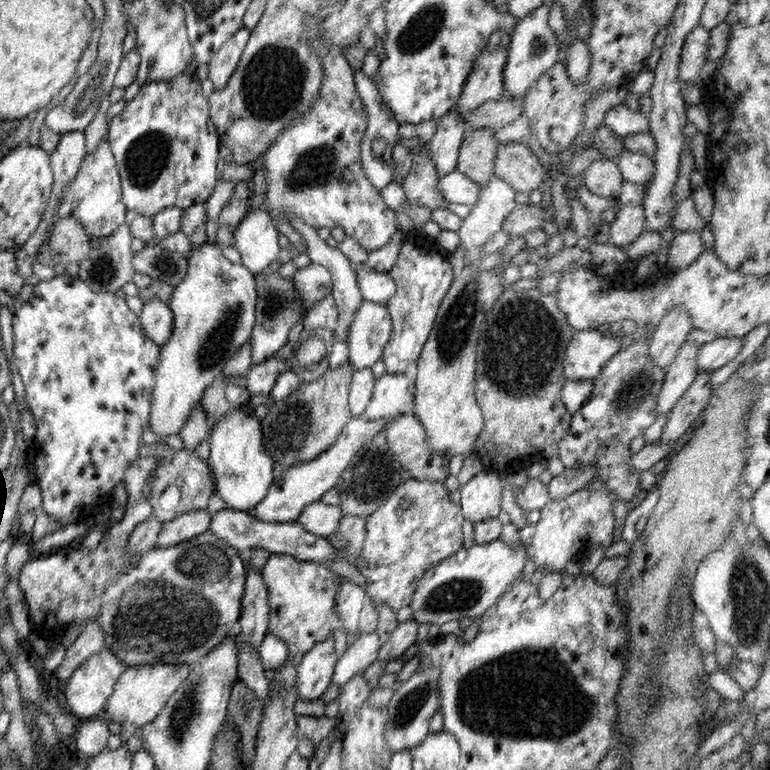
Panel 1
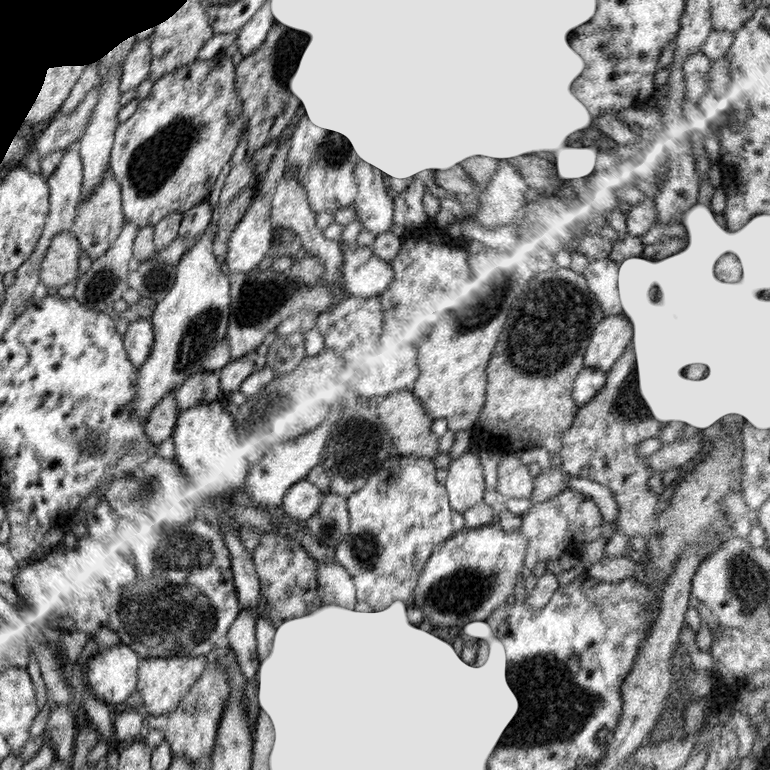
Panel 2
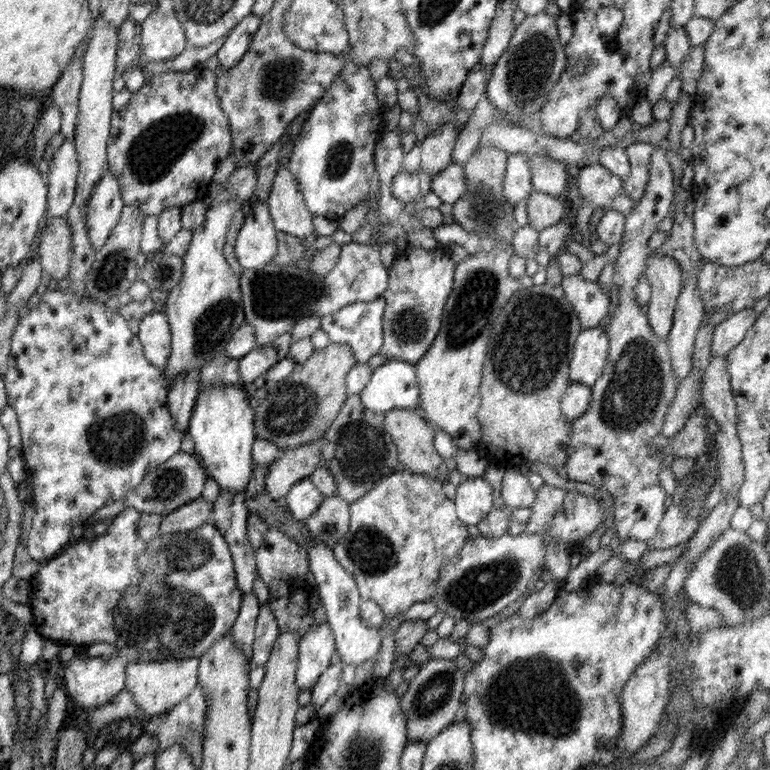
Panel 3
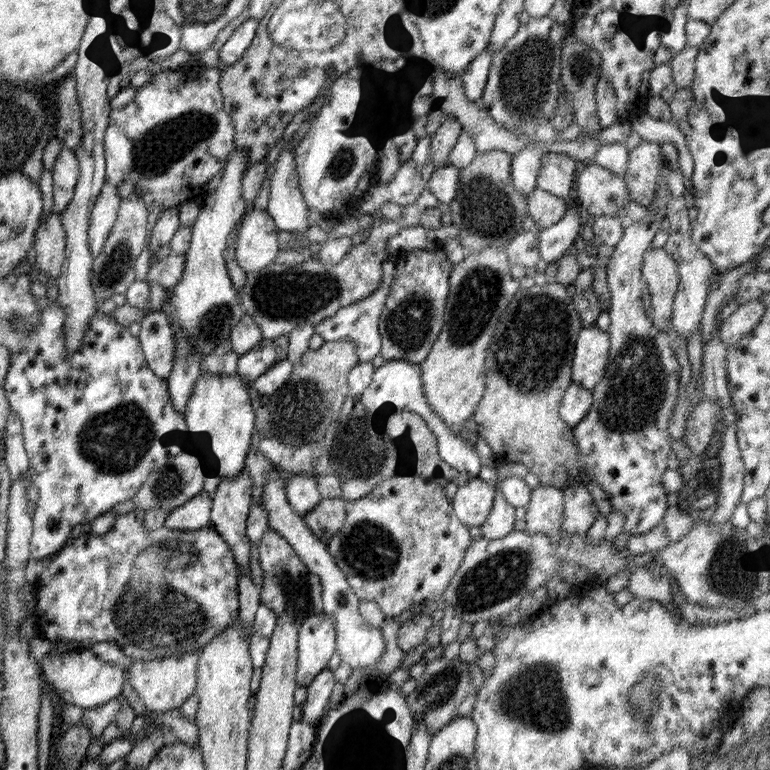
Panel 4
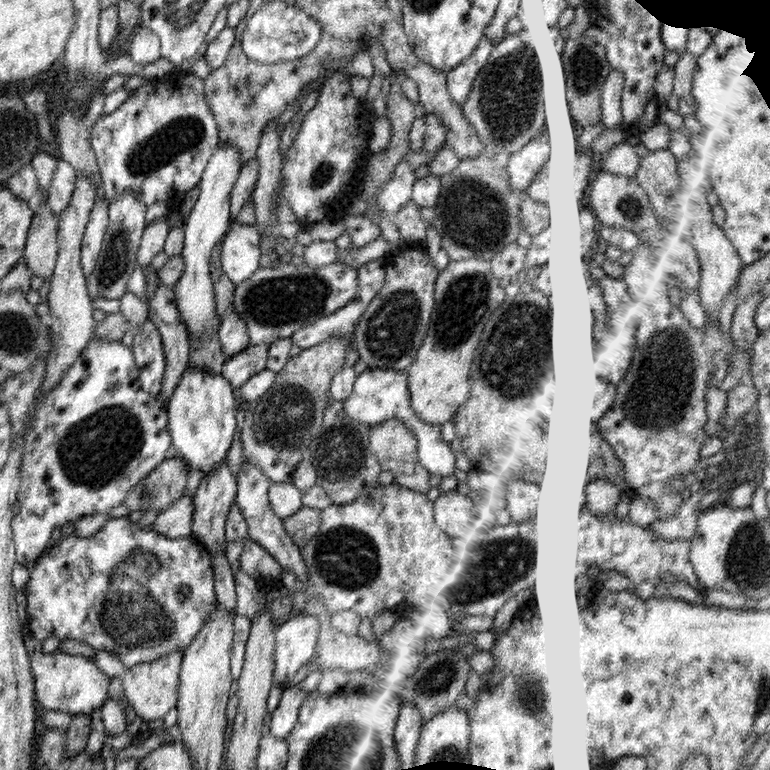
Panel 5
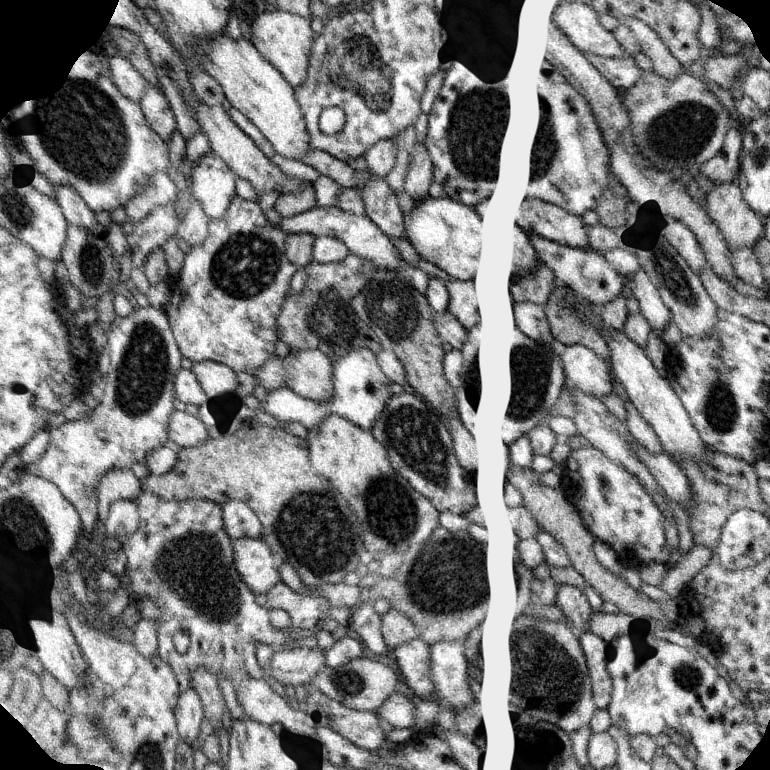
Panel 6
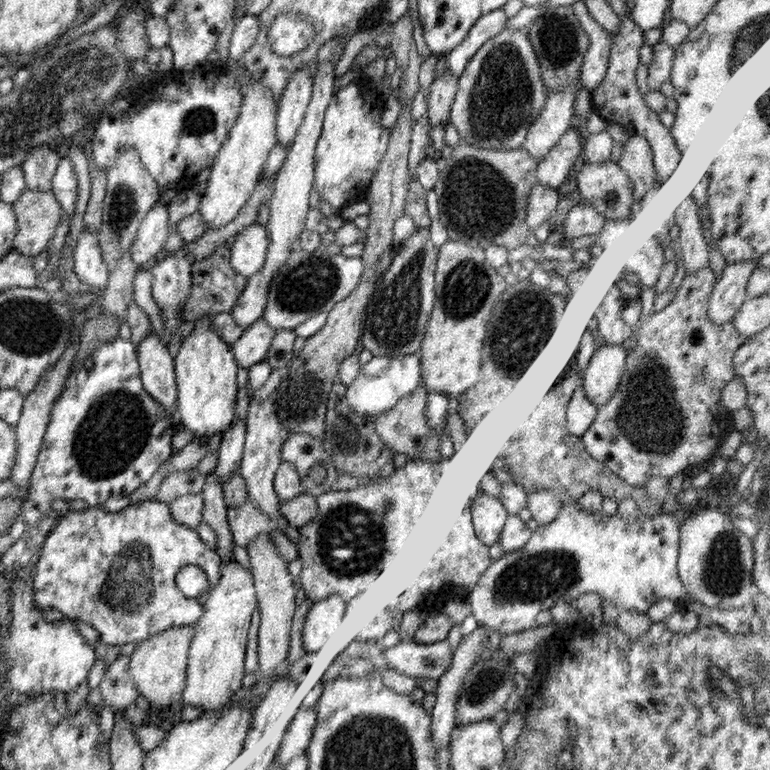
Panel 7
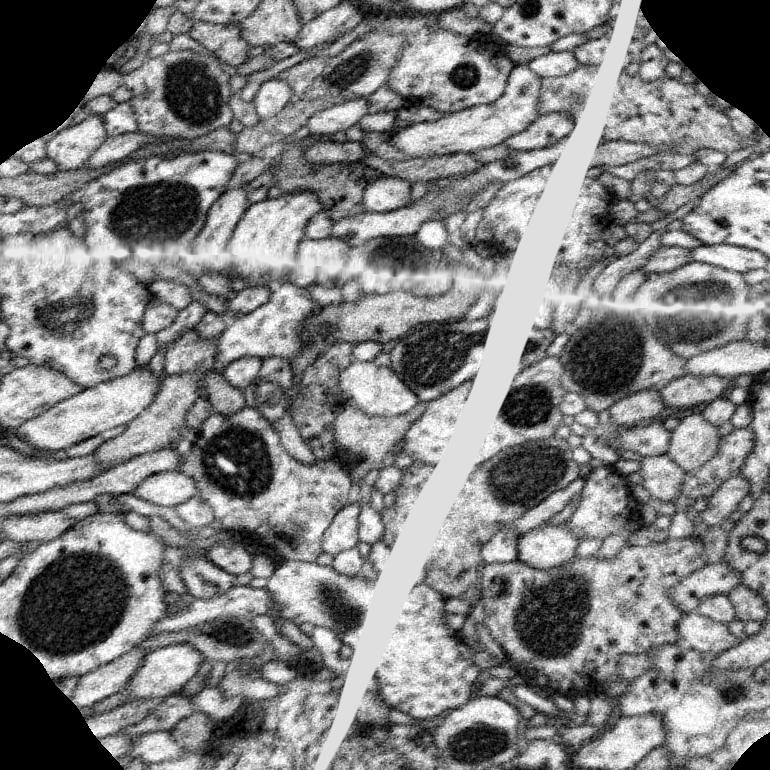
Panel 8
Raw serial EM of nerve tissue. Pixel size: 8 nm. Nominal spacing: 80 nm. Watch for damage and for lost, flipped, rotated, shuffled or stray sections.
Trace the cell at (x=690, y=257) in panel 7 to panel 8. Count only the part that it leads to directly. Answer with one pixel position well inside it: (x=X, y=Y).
(x=727, y=498)

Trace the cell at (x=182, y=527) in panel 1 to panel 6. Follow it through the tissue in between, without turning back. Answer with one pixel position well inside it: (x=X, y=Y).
(x=381, y=157)

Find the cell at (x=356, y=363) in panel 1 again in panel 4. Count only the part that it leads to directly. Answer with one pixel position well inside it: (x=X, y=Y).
(x=360, y=323)

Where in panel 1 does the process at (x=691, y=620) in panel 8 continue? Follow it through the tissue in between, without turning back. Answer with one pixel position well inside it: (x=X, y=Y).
(x=715, y=355)

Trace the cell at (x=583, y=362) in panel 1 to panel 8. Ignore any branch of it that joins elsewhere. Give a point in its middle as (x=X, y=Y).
(x=547, y=547)

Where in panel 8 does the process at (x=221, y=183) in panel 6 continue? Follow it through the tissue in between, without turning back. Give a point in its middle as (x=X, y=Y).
(x=169, y=490)

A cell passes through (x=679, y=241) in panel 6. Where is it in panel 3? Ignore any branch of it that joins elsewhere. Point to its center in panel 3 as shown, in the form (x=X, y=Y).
(x=107, y=202)

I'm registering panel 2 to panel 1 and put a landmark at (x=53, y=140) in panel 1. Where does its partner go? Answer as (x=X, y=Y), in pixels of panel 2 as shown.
(x=53, y=155)

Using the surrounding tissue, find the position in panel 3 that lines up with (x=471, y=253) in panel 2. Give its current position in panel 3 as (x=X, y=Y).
(x=463, y=263)

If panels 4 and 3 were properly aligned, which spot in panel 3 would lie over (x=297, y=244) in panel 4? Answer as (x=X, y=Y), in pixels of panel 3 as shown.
(x=297, y=244)

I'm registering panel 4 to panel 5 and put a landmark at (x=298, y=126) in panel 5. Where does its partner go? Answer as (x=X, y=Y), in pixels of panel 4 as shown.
(x=319, y=119)

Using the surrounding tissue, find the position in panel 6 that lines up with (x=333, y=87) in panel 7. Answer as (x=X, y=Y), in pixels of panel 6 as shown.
(x=671, y=534)

